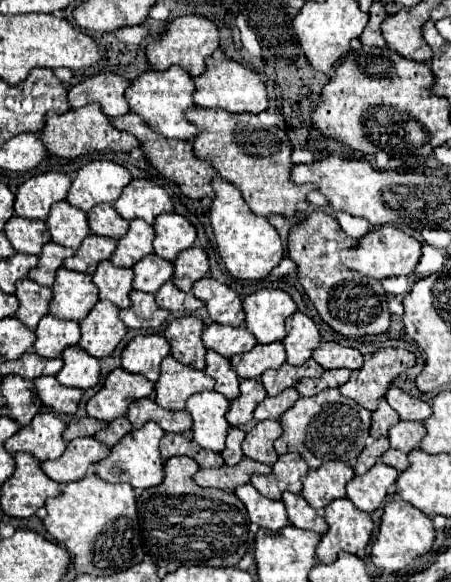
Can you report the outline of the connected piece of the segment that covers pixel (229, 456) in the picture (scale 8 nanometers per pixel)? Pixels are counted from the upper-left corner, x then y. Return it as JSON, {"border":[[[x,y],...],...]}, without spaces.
{"border":[[[231,427],[229,429],[229,435],[227,435],[227,441],[225,441],[225,449],[221,451],[221,457],[225,461],[225,465],[235,465],[241,461],[243,457],[243,451],[241,451],[241,441],[245,439],[245,433],[237,427]]]}

